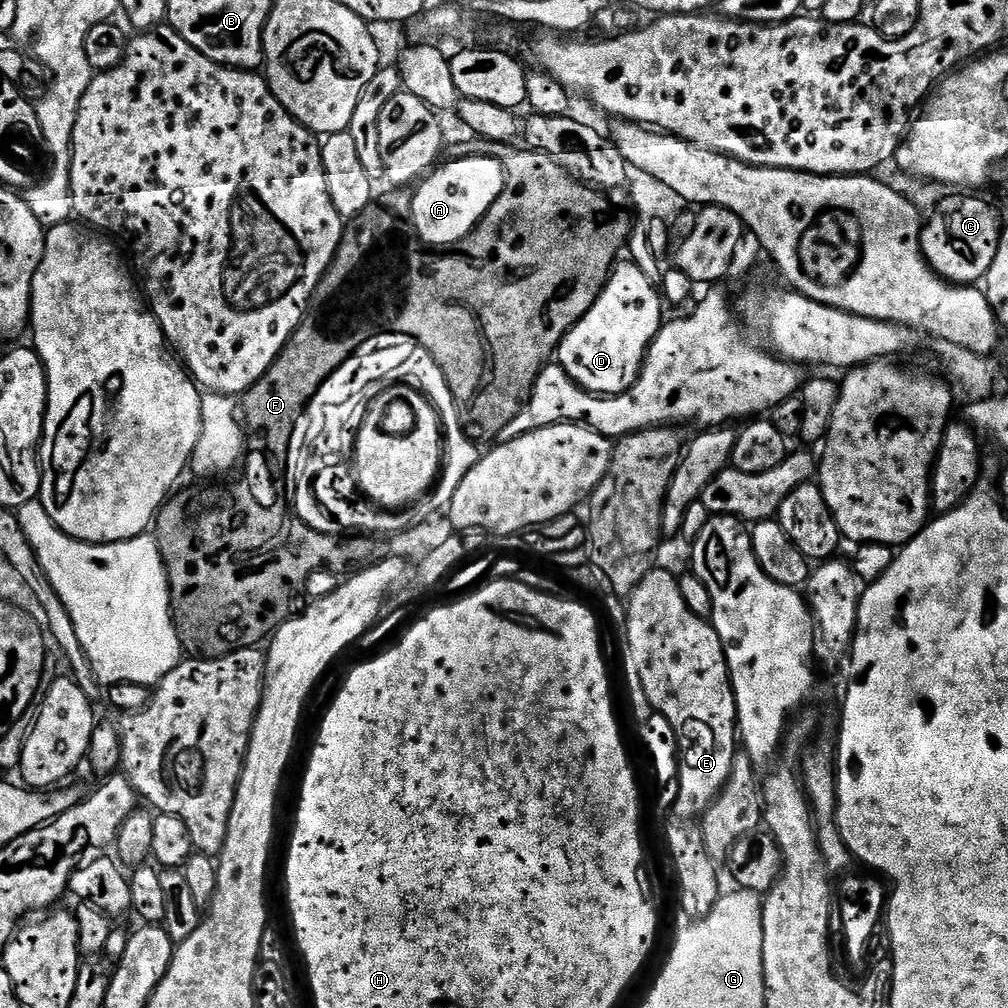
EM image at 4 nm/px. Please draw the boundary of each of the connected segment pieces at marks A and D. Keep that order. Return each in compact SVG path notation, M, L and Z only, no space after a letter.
M464 156L449 164L441 163L419 181L420 189L412 200L410 219L424 244L441 250L449 248L473 232L490 206L494 206L504 189L506 168L492 156Z
M617 263L606 286L590 310L564 336L558 349L558 363L570 378L588 392L617 396L636 381L648 345L660 333L662 296L657 285L642 274L638 265Z

